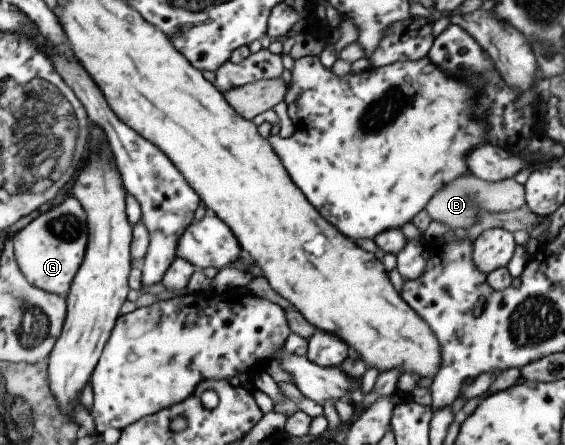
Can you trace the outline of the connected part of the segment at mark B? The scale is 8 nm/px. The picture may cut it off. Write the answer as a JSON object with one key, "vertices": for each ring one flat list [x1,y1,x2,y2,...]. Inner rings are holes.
{"vertices":[[470,173,467,176,455,178,453,182,441,188,429,200,425,209,431,220,440,222,449,230,462,228,469,232,469,228,475,224,479,212,507,212,518,210,524,205,526,205,524,186,514,178,501,180,500,182,488,182]]}

